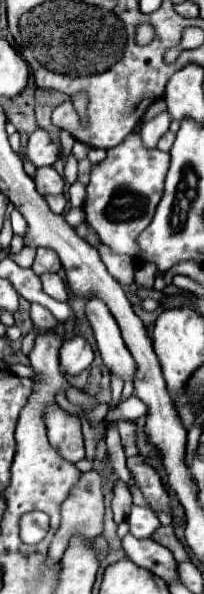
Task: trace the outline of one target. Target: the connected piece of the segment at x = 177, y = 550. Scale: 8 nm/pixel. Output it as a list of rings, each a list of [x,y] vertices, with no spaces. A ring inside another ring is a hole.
[[[160,526],[160,528],[152,534],[152,538],[154,538],[158,544],[166,546],[166,548],[172,552],[172,556],[176,558],[176,562],[188,560],[188,552],[186,552],[184,546],[178,542],[178,538],[176,538],[172,526]]]

